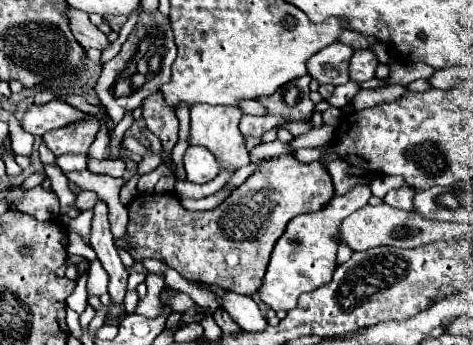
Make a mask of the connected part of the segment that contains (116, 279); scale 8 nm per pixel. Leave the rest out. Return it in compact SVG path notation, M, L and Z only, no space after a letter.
M98 200L94 206L94 218L92 218L92 230L90 230L90 238L88 244L94 248L94 252L98 254L98 260L102 262L104 270L110 276L110 286L108 286L108 294L112 296L114 306L108 310L110 316L118 316L124 314L124 306L122 300L126 296L126 280L128 280L128 272L124 270L124 264L120 262L116 244L114 244L114 236L110 232L110 222L108 222L108 204L104 200Z

